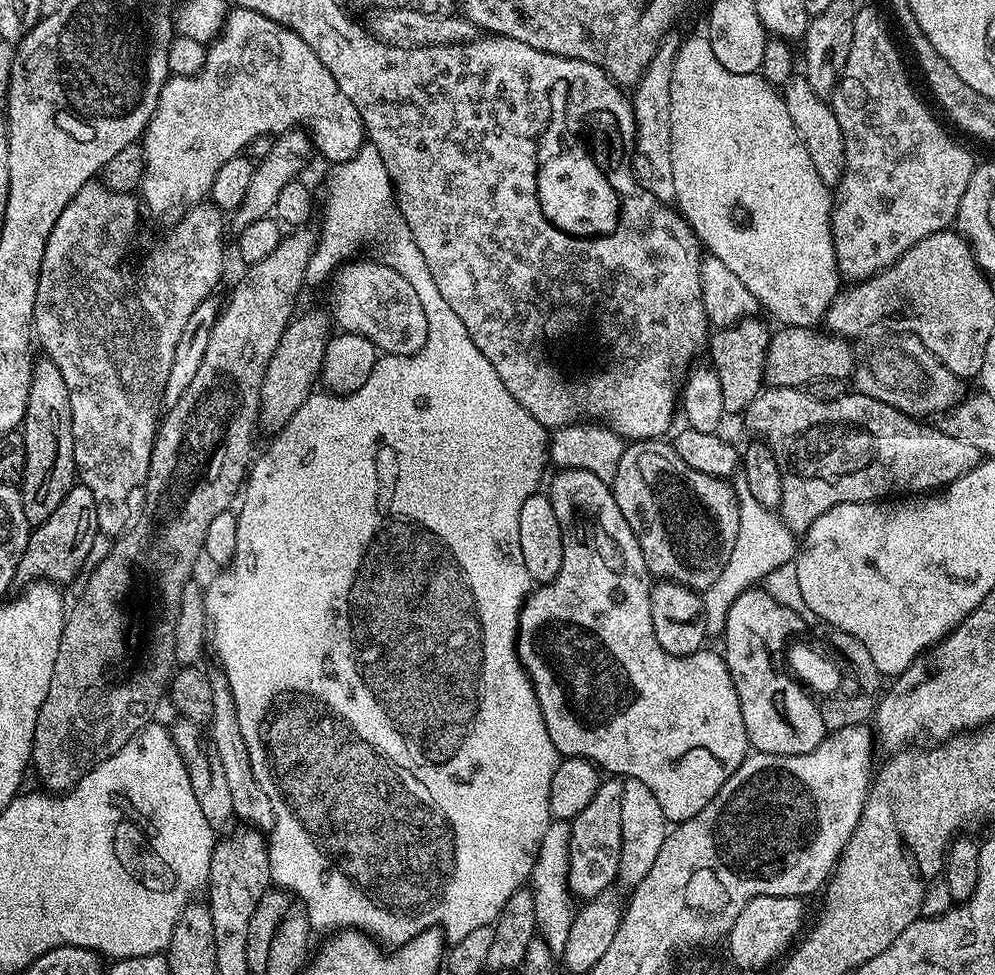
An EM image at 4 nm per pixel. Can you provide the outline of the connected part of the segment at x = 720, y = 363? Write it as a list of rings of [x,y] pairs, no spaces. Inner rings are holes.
[[[757,318],[739,320],[729,328],[721,328],[711,333],[706,344],[706,352],[712,355],[711,367],[718,374],[718,383],[722,386],[722,406],[725,413],[747,413],[750,402],[759,396],[765,387],[764,363],[768,353],[768,343],[772,341],[772,332]]]

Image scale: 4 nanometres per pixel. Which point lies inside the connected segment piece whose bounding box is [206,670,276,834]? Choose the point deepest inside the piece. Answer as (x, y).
(251, 806)

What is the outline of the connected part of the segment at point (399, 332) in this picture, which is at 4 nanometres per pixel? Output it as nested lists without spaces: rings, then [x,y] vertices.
[[[379,259],[341,263],[332,286],[330,316],[346,332],[362,334],[374,342],[381,353],[390,356],[412,356],[426,346],[426,319],[414,289],[390,266]]]

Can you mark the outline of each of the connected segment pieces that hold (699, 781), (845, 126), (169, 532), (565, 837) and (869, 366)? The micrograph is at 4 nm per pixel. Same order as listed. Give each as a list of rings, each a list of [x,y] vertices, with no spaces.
[[[565,468],[555,474],[557,476],[552,480],[550,516],[558,522],[562,530],[562,566],[550,583],[539,585],[520,607],[520,630],[516,634],[516,653],[520,656],[520,665],[532,681],[532,689],[538,698],[546,730],[550,730],[550,742],[554,742],[561,757],[577,756],[595,764],[601,773],[644,783],[652,791],[654,798],[658,798],[662,814],[668,819],[669,825],[681,824],[694,818],[694,814],[698,814],[702,806],[711,802],[714,794],[718,794],[718,790],[726,786],[726,778],[730,778],[730,774],[734,774],[734,770],[738,770],[738,766],[742,766],[742,762],[750,754],[746,722],[742,722],[742,706],[738,702],[738,690],[719,651],[701,650],[689,656],[671,656],[669,652],[662,650],[662,646],[658,646],[658,638],[654,638],[654,622],[650,622],[650,598],[654,580],[638,546],[638,538],[634,530],[630,530],[630,522],[626,522],[626,518],[622,518],[622,510],[618,510],[618,502],[609,481],[590,474],[588,470],[577,468]]]
[[[857,7],[854,18],[854,38],[850,38],[850,54],[846,58],[846,66],[840,75],[840,81],[836,84],[836,89],[832,91],[830,97],[832,112],[838,118],[838,126],[842,126],[842,138],[844,139],[844,149],[846,158],[844,159],[844,173],[840,183],[835,185],[834,199],[832,201],[832,237],[834,238],[834,250],[836,251],[836,266],[841,277],[848,282],[859,282],[868,280],[871,276],[876,276],[883,268],[890,267],[910,246],[922,242],[935,232],[945,231],[955,221],[958,214],[958,206],[962,202],[962,194],[966,194],[966,186],[972,177],[974,159],[960,144],[955,144],[950,137],[944,133],[944,128],[932,117],[932,112],[920,101],[918,93],[912,89],[912,84],[908,81],[908,72],[904,69],[904,64],[900,61],[900,52],[892,45],[892,36],[888,33],[888,28],[884,25],[884,20],[872,8]]]
[[[296,226],[291,229],[292,233],[281,239],[280,245],[270,253],[262,262],[251,265],[248,272],[236,284],[236,289],[228,296],[228,301],[223,301],[220,316],[214,322],[214,328],[210,330],[210,340],[206,342],[206,352],[202,354],[202,362],[198,362],[198,374],[190,378],[190,386],[186,386],[186,394],[178,398],[178,402],[172,408],[167,409],[166,415],[159,421],[156,429],[156,439],[152,441],[152,457],[148,459],[148,475],[143,481],[144,509],[140,517],[131,521],[130,527],[120,536],[111,541],[108,553],[101,564],[93,567],[87,573],[88,581],[84,584],[84,593],[76,600],[76,605],[67,609],[64,617],[64,629],[62,630],[62,642],[58,642],[58,658],[54,658],[54,674],[50,678],[50,690],[46,690],[46,702],[38,710],[38,722],[34,726],[34,738],[32,739],[32,759],[30,768],[35,773],[39,783],[49,793],[68,793],[76,787],[76,783],[95,764],[101,764],[107,756],[118,754],[130,738],[134,738],[147,724],[153,723],[156,707],[160,704],[160,696],[165,695],[166,689],[177,667],[176,655],[174,654],[174,622],[178,622],[178,606],[182,598],[182,590],[185,584],[193,579],[192,571],[196,568],[196,559],[201,559],[204,550],[204,539],[210,522],[216,515],[229,511],[233,507],[232,499],[237,499],[242,485],[246,480],[246,473],[253,459],[252,439],[258,433],[258,421],[260,418],[260,387],[262,378],[266,378],[266,366],[270,366],[270,358],[274,350],[278,350],[278,342],[282,342],[282,334],[288,323],[292,321],[296,308],[296,295],[305,287],[303,274],[306,273],[307,263],[310,262],[311,254],[316,248],[318,241],[317,233],[313,233],[308,226]]]
[[[553,820],[542,836],[538,857],[530,877],[530,886],[535,894],[536,925],[541,939],[554,956],[563,955],[570,930],[575,920],[576,905],[571,892],[568,891],[569,846],[572,826],[566,820]]]
[[[892,334],[889,340],[873,346],[869,352],[860,352],[856,361],[855,391],[878,402],[886,402],[899,412],[917,418],[932,418],[956,407],[962,399],[961,377],[956,376],[926,346],[911,334]]]

